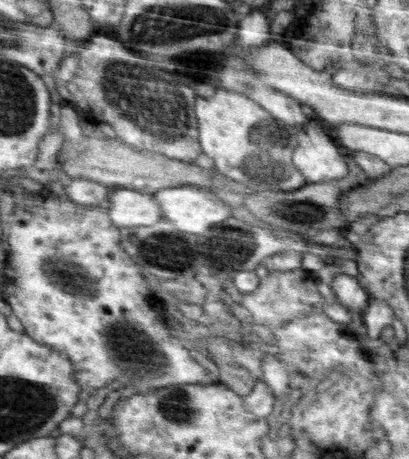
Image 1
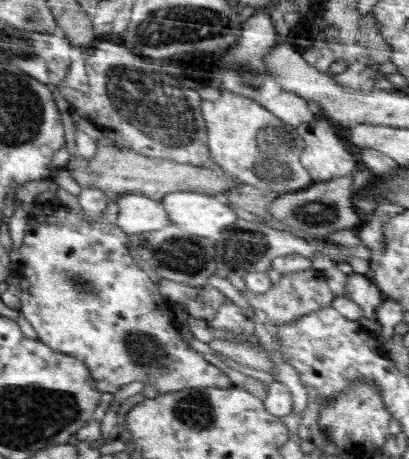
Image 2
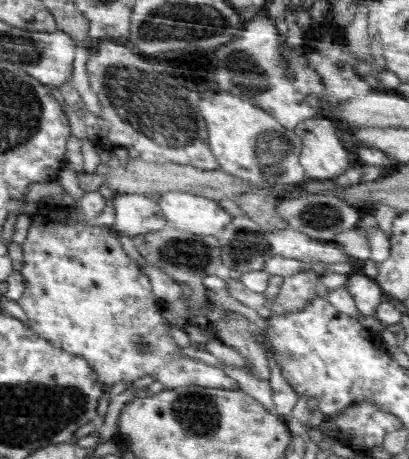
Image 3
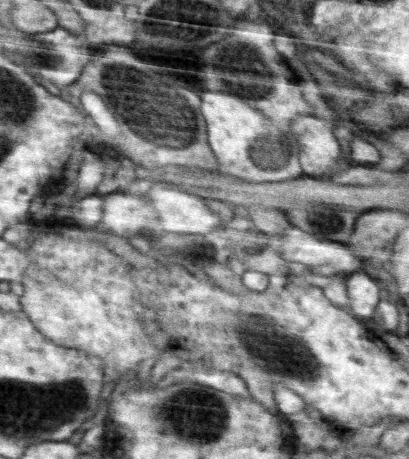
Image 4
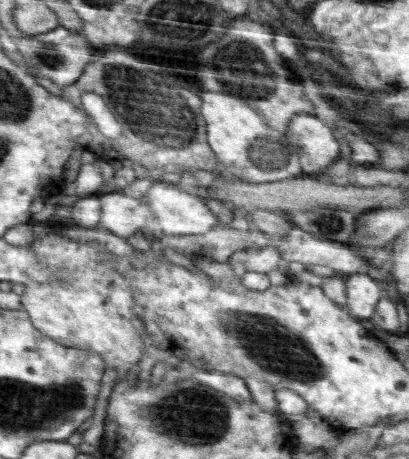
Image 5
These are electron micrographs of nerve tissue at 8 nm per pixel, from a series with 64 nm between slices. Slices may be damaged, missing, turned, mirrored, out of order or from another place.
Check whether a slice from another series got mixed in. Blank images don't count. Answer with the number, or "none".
none

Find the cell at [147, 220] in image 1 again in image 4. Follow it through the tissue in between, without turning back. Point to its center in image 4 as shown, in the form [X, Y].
[124, 215]

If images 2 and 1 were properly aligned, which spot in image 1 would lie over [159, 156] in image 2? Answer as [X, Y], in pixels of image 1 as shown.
[151, 151]

